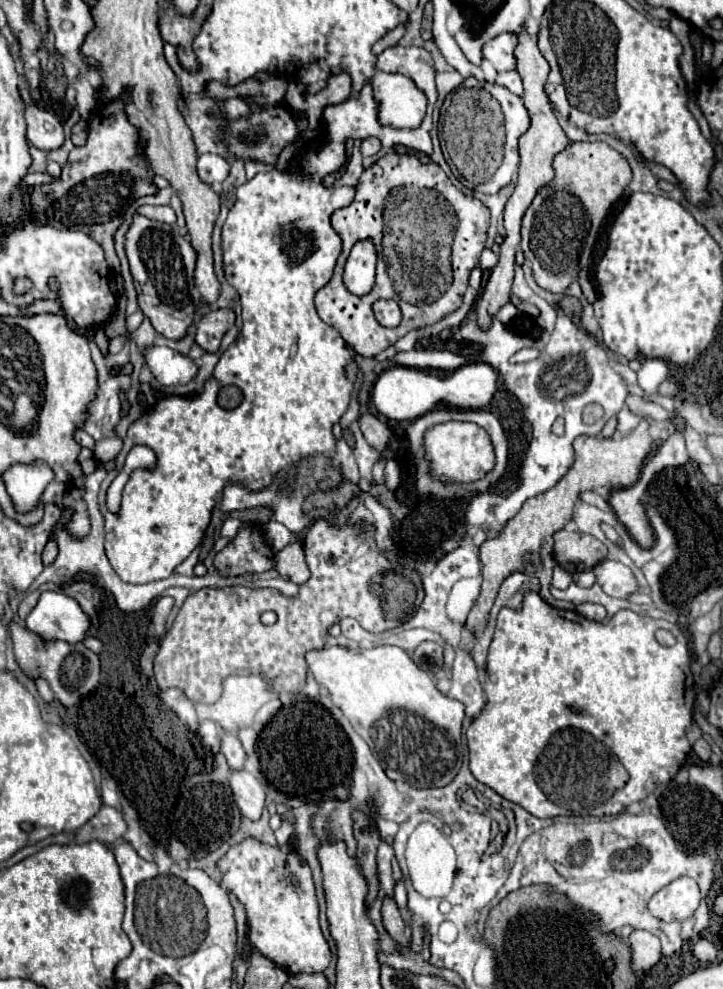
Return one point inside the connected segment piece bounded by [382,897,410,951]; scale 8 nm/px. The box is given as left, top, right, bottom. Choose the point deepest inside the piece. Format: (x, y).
(393, 923)

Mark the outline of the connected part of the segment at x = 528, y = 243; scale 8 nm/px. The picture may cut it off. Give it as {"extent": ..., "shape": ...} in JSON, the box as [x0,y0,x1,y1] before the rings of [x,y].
{"extent":[522,141,632,293],"shape":[[[592,141],[592,143],[570,143],[564,151],[560,151],[554,157],[554,179],[540,187],[532,205],[526,209],[522,217],[522,251],[526,259],[532,261],[532,271],[536,283],[552,293],[564,293],[572,281],[578,279],[578,261],[582,253],[584,239],[590,235],[592,243],[596,241],[598,229],[602,227],[612,203],[622,195],[624,187],[632,179],[630,165],[624,155],[620,155],[616,149],[612,149],[604,141]]]}

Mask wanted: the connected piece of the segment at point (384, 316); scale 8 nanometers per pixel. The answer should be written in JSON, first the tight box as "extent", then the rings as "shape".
{"extent":[372,299,402,327],"shape":[[[379,299],[372,307],[377,321],[385,327],[396,327],[402,320],[398,303],[392,299]]]}

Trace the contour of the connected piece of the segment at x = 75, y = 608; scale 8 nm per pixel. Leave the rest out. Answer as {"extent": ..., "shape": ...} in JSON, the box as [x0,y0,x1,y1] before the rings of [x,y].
{"extent":[26,591,90,643],"shape":[[[46,591],[28,615],[26,627],[46,641],[62,639],[78,643],[84,641],[90,629],[90,619],[74,597]]]}

